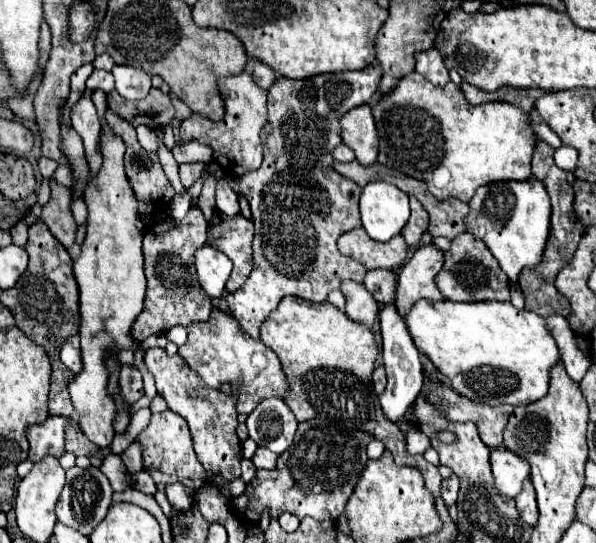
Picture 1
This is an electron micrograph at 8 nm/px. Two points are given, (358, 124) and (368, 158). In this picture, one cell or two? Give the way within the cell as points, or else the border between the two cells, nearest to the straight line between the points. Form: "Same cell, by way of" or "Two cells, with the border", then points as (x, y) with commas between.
Same cell, by way of (358, 146)

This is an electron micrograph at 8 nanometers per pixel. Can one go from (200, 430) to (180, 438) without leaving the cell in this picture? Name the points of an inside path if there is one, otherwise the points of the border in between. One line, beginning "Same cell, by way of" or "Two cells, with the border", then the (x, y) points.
Two cells, with the border (168, 409), (176, 412), (187, 421), (197, 460), (201, 462), (205, 472), (208, 474), (208, 483)

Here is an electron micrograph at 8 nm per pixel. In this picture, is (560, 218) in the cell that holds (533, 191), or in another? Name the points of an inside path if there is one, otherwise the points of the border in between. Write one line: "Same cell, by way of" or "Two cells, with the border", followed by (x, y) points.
Two cells, with the border (533, 266), (536, 266), (541, 261), (543, 250), (545, 250), (547, 238), (549, 237), (551, 203), (543, 182), (538, 178), (532, 177)

